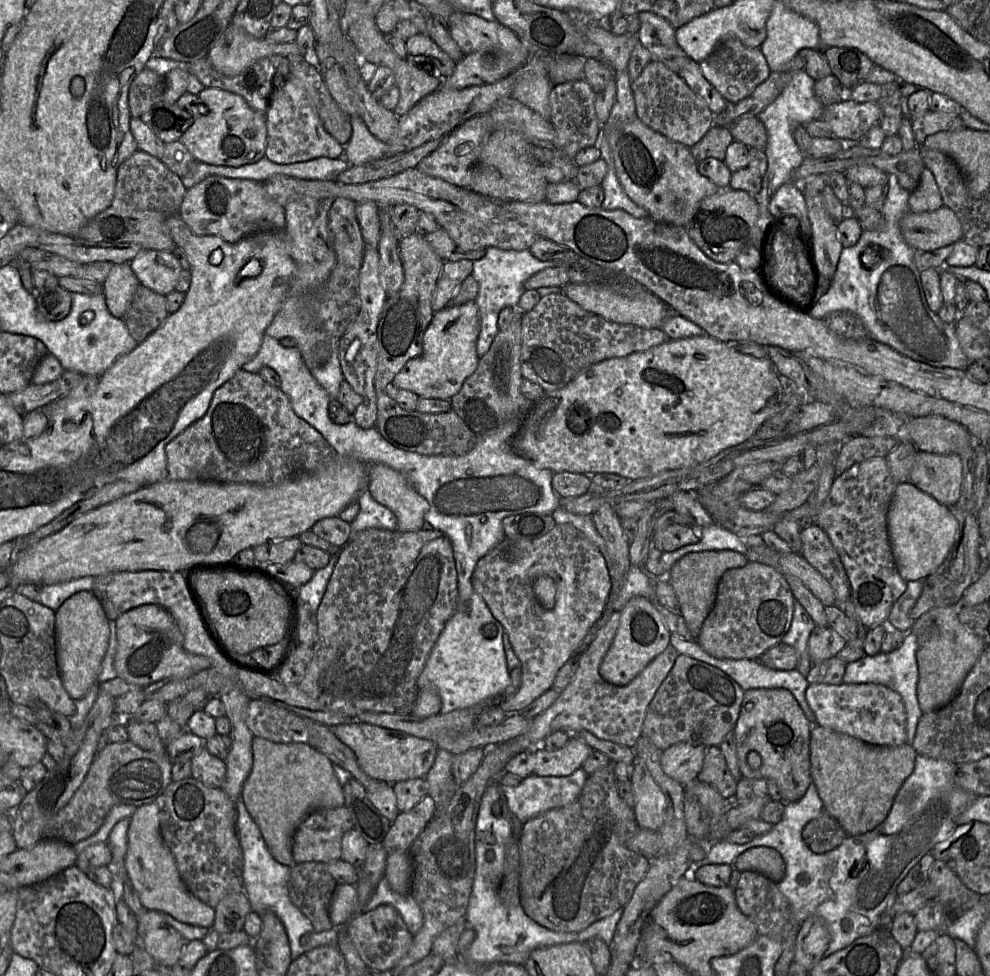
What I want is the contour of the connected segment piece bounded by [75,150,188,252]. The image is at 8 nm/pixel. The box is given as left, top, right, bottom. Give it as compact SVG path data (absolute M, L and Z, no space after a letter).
M138 150L117 170L111 205L91 218L75 237L94 242L134 243L144 250L172 252L177 246L168 231L166 220L173 214L179 214L187 190L182 179L159 158Z

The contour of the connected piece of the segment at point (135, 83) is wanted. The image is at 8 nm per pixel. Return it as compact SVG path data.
M148 68L143 69L132 81L128 104L131 117L140 118L153 105L162 101L166 89L163 75Z

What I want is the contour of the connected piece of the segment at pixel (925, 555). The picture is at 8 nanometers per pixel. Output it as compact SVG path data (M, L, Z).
M911 482L898 484L887 513L887 529L900 576L909 582L924 581L933 574L951 551L958 527L957 519L947 506Z

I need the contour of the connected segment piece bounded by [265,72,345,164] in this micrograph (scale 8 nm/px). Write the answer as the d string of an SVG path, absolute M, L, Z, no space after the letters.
M291 72L284 84L276 88L266 110L267 146L265 157L278 164L305 162L319 157L345 159L345 147L324 128L309 96L291 79Z

